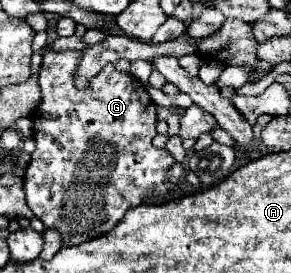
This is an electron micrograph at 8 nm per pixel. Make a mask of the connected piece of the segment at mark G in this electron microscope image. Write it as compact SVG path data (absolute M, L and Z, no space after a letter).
M47 51L45 53L45 59L43 59L43 65L41 65L41 71L39 71L39 87L41 87L41 103L39 103L39 109L37 113L33 115L33 123L35 123L35 131L33 131L33 137L37 141L37 147L35 151L31 153L31 163L27 165L27 171L25 171L25 201L27 201L27 207L33 211L33 215L37 219L43 221L45 227L55 227L59 229L61 233L61 239L63 239L63 245L79 245L83 241L89 241L89 239L95 239L107 231L111 231L115 227L115 223L125 215L127 209L131 207L137 207L141 203L147 203L147 205L157 205L157 203L165 203L167 197L169 197L169 191L173 191L173 183L167 179L167 171L169 167L175 163L175 159L171 157L171 153L167 149L157 149L153 147L153 137L157 135L155 131L155 123L157 123L157 111L155 111L155 105L145 89L145 85L141 83L139 85L139 79L135 79L131 73L121 73L117 71L113 65L105 65L103 71L91 81L91 85L87 89L77 89L75 83L73 83L73 73L77 69L77 63L81 59L81 51L61 51L61 53L55 53L55 51Z

